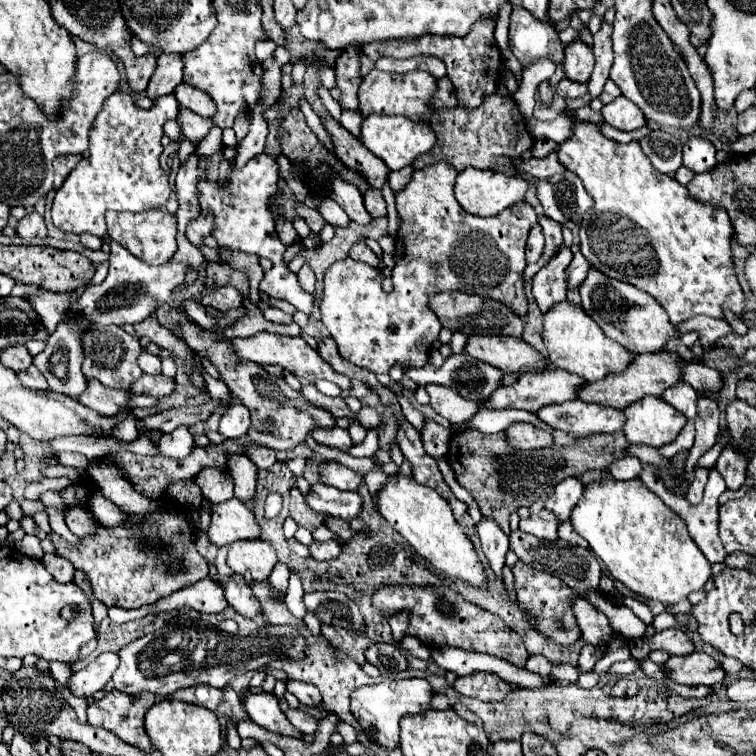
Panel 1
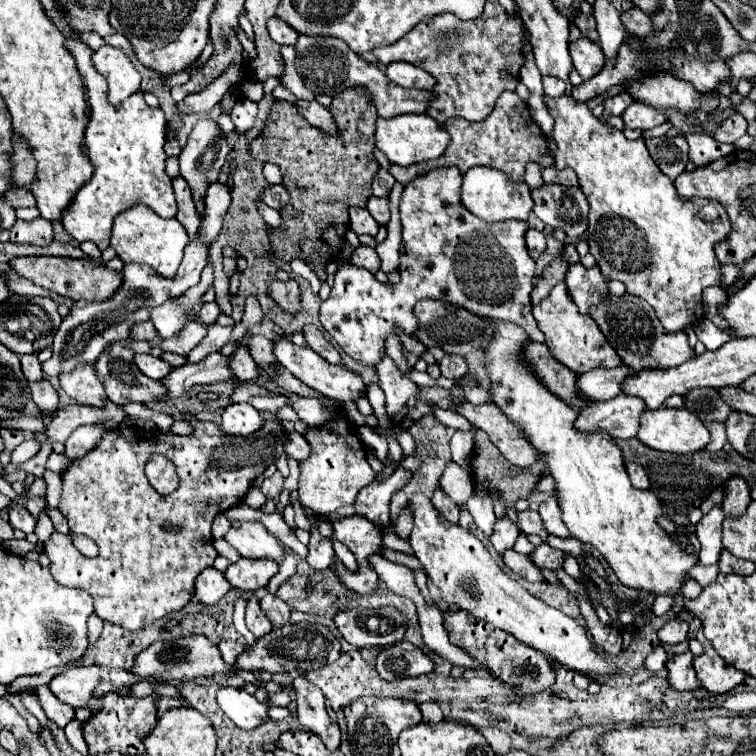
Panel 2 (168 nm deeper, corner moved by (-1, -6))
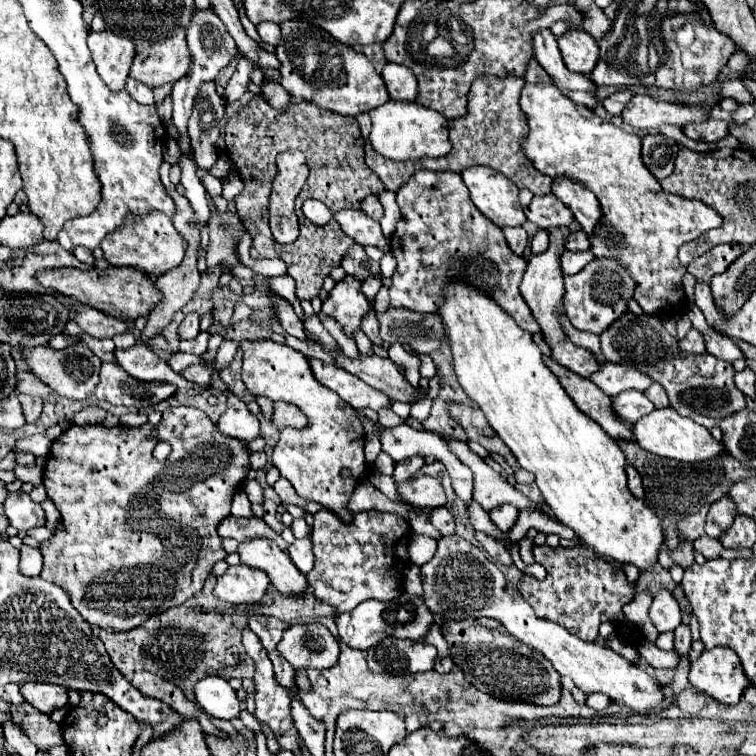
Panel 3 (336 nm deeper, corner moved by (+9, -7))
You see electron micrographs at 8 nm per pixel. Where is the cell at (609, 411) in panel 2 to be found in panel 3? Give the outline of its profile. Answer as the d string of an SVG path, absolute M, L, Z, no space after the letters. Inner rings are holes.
M622 391L622 395L614 397L612 405L614 405L614 411L618 413L618 417L626 423L636 423L638 419L652 413L652 409L654 409L650 399L638 391Z

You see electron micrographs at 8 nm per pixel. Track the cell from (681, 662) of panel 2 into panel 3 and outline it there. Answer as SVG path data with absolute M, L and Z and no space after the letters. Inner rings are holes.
M680 623L680 625L674 629L674 649L676 649L680 655L686 655L686 653L690 651L690 643L692 643L690 625Z

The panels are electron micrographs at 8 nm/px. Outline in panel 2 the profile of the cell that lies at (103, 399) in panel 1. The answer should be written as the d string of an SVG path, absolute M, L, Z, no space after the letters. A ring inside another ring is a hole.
M84 364L70 374L60 374L60 386L78 404L104 408L108 402L104 386L94 374L94 364Z

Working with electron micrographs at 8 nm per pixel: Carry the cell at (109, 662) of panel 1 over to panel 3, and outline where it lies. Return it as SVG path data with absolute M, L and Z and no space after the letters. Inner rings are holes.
M24 683L20 685L20 693L26 703L36 707L38 711L50 715L52 711L64 707L68 703L68 695L64 687L48 685L48 683Z

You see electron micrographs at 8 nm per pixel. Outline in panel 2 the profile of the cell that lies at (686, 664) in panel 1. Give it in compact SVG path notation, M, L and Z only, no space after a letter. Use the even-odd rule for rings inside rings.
M702 654L694 658L694 670L702 688L712 694L724 694L734 690L738 684L744 682L744 672L734 670L716 654Z

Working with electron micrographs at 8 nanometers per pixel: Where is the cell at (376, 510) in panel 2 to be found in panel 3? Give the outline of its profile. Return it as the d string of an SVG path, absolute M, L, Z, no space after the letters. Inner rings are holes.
M410 457L410 459L404 459L402 463L396 463L396 469L394 469L394 481L400 483L400 481L406 481L410 477L414 477L422 467L424 467L424 457Z

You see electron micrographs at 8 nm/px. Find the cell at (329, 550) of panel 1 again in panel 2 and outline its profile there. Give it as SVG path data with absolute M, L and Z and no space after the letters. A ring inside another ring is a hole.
M316 528L310 534L312 534L312 538L310 538L310 544L308 544L308 564L314 570L330 568L334 564L334 558L336 558L332 542L326 540L324 536L320 536L320 532Z

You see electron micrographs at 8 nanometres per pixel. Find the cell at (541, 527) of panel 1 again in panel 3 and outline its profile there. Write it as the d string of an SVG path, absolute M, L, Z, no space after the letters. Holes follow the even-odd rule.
M502 505L502 507L496 507L494 511L488 511L488 515L502 533L508 533L510 527L514 525L514 521L518 519L518 509L510 507L510 505Z

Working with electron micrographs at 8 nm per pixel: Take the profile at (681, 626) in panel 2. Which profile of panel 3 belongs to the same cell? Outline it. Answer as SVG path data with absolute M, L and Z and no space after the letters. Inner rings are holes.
M660 587L654 595L650 605L650 619L660 633L674 631L680 625L680 605L668 587Z

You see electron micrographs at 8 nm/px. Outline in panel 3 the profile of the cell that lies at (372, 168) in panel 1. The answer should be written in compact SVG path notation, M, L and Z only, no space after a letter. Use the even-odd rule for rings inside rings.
M264 81L264 83L260 85L260 89L262 89L262 97L264 97L272 107L276 107L276 109L286 109L286 107L290 105L290 95L288 95L288 91L286 91L280 83L276 83L276 81Z

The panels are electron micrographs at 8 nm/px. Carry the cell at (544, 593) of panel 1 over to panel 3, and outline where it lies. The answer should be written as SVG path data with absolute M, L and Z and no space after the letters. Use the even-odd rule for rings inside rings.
M476 531L476 533L474 533L474 537L476 537L476 539L480 541L480 545L490 553L490 557L494 557L496 561L500 561L500 563L504 563L504 565L512 565L510 555L508 555L508 551L504 549L504 545L502 545L502 543L498 543L496 539L492 539L490 535L480 533L480 531Z

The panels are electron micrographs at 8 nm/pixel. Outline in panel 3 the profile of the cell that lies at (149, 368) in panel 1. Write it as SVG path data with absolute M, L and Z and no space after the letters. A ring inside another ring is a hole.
M136 343L134 347L124 351L116 349L116 361L128 375L132 375L138 381L148 381L148 383L166 381L166 383L174 383L180 389L188 389L188 387L210 389L210 387L200 387L196 383L190 383L182 375L174 373L170 365L162 357L158 357L152 349L148 349L148 345L144 343Z

